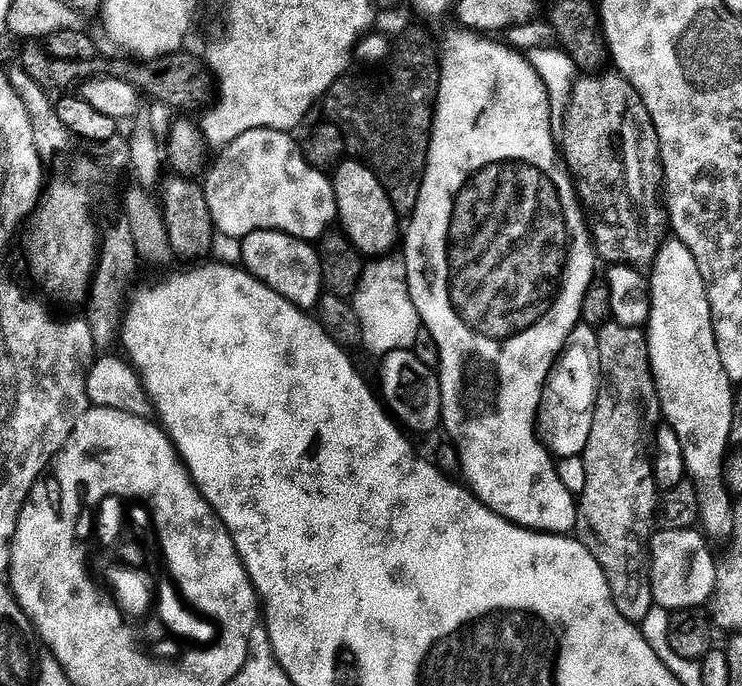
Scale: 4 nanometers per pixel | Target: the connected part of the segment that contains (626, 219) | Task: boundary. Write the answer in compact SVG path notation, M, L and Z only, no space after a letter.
M588 74L577 79L572 101L563 117L562 155L572 173L573 181L578 185L580 203L590 221L597 257L603 263L605 260L605 265L608 266L628 265L648 270L656 263L661 246L670 236L670 216L662 203L662 185L665 179L664 163L660 160L660 139L650 118L650 110L646 110L638 90L634 90L626 77L619 74L608 75Z

